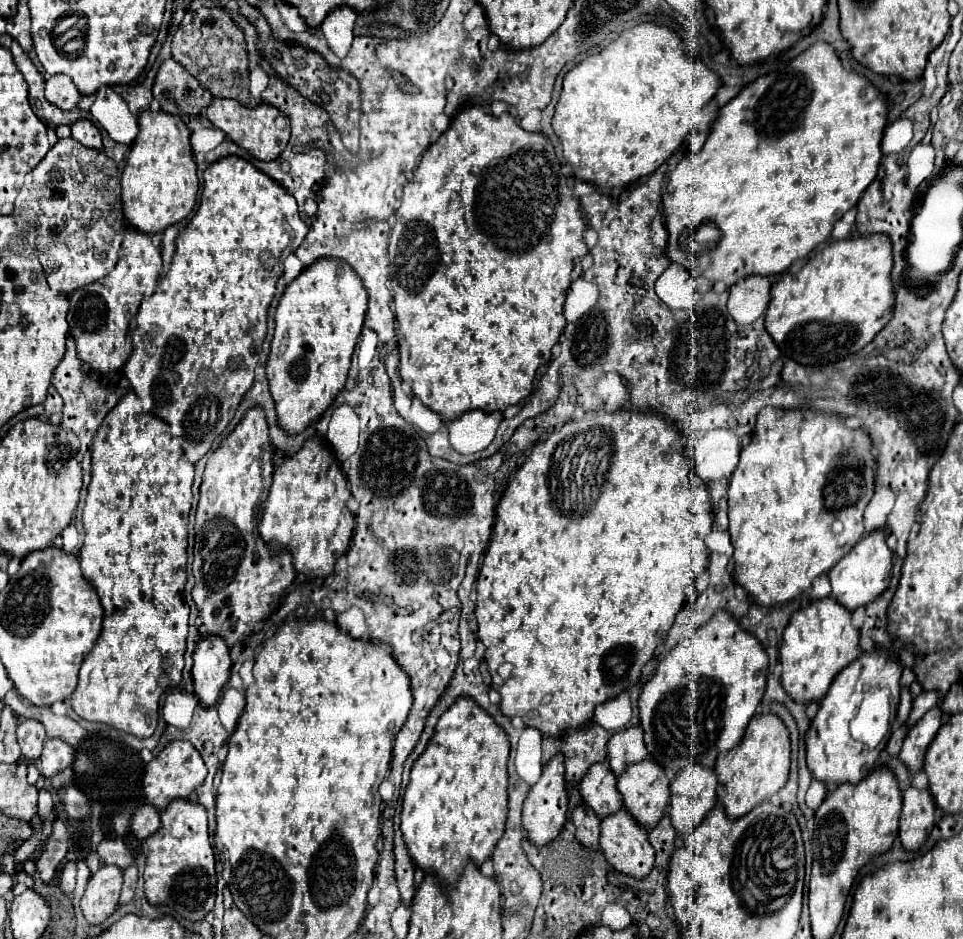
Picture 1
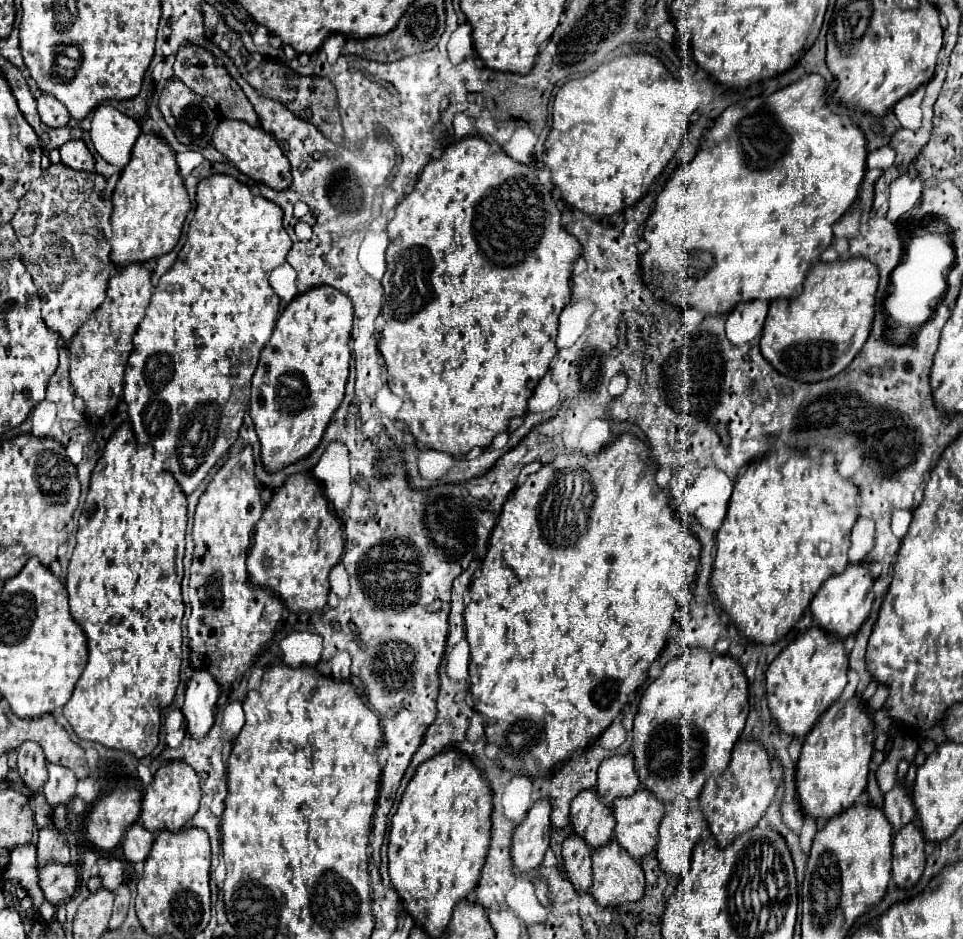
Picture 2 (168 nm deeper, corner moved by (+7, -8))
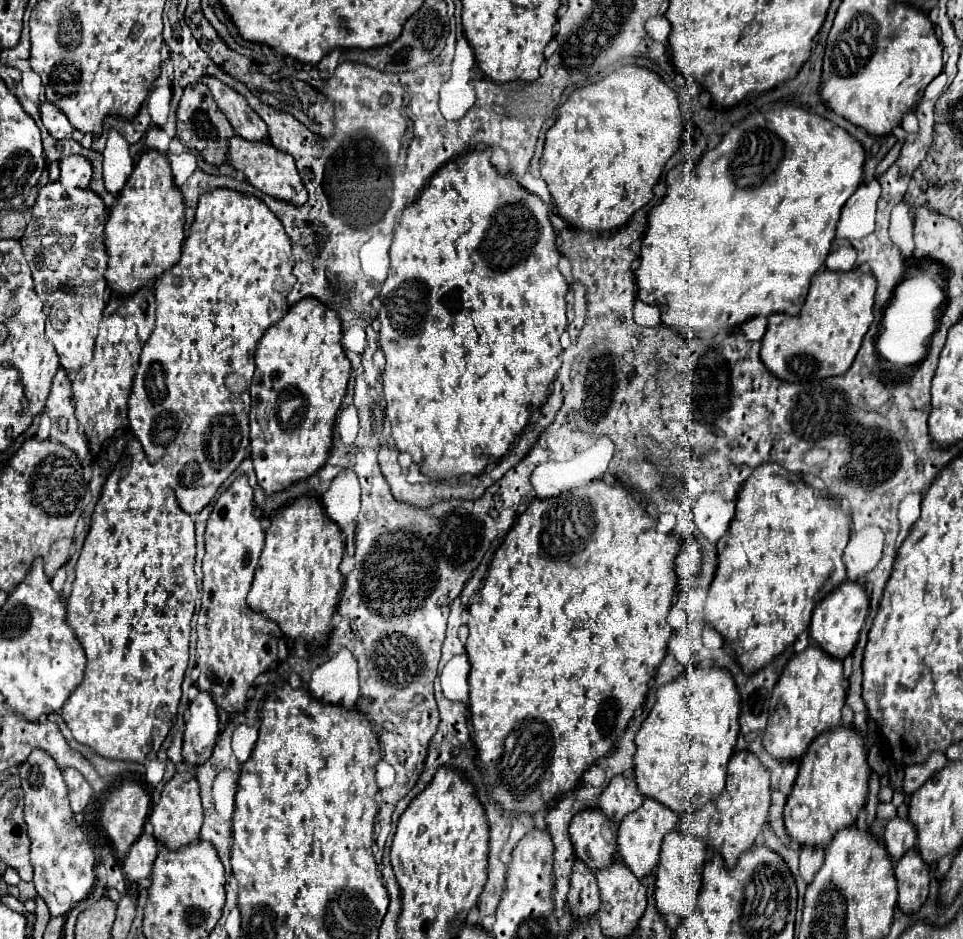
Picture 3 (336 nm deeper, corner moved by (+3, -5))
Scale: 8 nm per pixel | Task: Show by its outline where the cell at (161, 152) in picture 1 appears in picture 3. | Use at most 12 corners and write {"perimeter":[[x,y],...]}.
{"perimeter":[[142,154],[110,210],[104,278],[138,292],[180,260],[170,162]]}

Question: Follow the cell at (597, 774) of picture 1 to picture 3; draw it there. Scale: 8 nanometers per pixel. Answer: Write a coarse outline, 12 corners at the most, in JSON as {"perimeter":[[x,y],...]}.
{"perimeter":[[598,808],[570,824],[574,856],[590,870],[618,858],[616,830]]}

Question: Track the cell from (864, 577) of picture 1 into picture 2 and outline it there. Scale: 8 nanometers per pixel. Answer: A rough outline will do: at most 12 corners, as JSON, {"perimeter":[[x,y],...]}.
{"perimeter":[[866,563],[822,583],[814,623],[838,637],[856,633],[874,603]]}

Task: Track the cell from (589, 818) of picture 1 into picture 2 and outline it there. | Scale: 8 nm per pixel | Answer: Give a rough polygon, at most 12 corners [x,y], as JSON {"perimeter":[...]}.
{"perimeter":[[576,833],[562,845],[564,869],[576,891],[592,885],[592,851]]}

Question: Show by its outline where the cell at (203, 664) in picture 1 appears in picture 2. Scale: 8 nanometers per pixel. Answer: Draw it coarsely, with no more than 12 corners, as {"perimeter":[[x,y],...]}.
{"perimeter":[[206,669],[188,681],[186,731],[202,739],[214,725],[220,685]]}

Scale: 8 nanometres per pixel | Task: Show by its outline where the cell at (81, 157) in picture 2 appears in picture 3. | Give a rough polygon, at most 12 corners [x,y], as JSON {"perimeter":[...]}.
{"perimeter":[[84,156],[60,160],[66,188],[88,188],[92,176]]}

